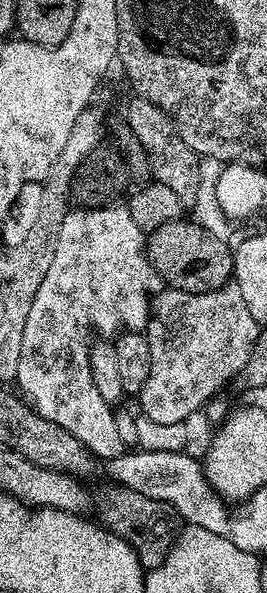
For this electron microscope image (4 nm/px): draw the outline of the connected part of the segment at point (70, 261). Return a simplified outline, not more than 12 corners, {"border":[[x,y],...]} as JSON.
{"border":[[129,205],[73,208],[41,271],[16,386],[123,453],[90,329],[142,332],[164,289]]}

